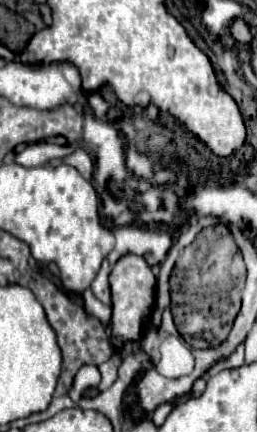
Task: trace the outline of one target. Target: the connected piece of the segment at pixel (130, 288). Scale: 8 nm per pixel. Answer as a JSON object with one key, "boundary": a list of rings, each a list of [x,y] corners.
{"boundary":[[[123,255],[111,275],[111,297],[113,297],[113,319],[111,319],[111,343],[115,351],[121,351],[121,347],[127,341],[137,341],[143,335],[143,327],[147,321],[147,315],[151,313],[153,301],[155,301],[155,275],[151,273],[149,265],[145,263],[143,257],[137,255]]]}

